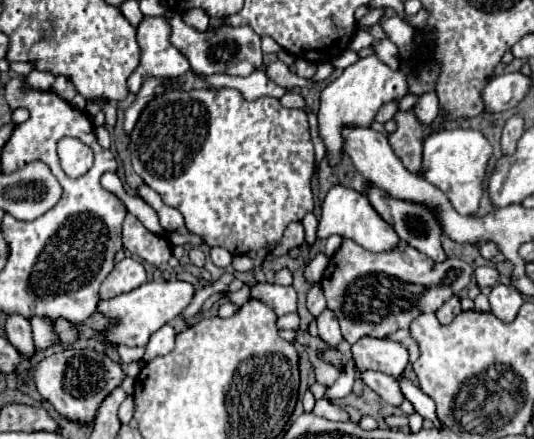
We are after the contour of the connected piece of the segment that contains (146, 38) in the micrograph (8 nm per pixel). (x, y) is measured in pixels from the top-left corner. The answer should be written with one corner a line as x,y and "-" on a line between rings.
143,16
137,26
137,44
141,48
139,66
127,78
127,88
131,94
139,92
143,84
143,74
155,76
181,76
189,70
187,58
169,42
171,26
161,16

